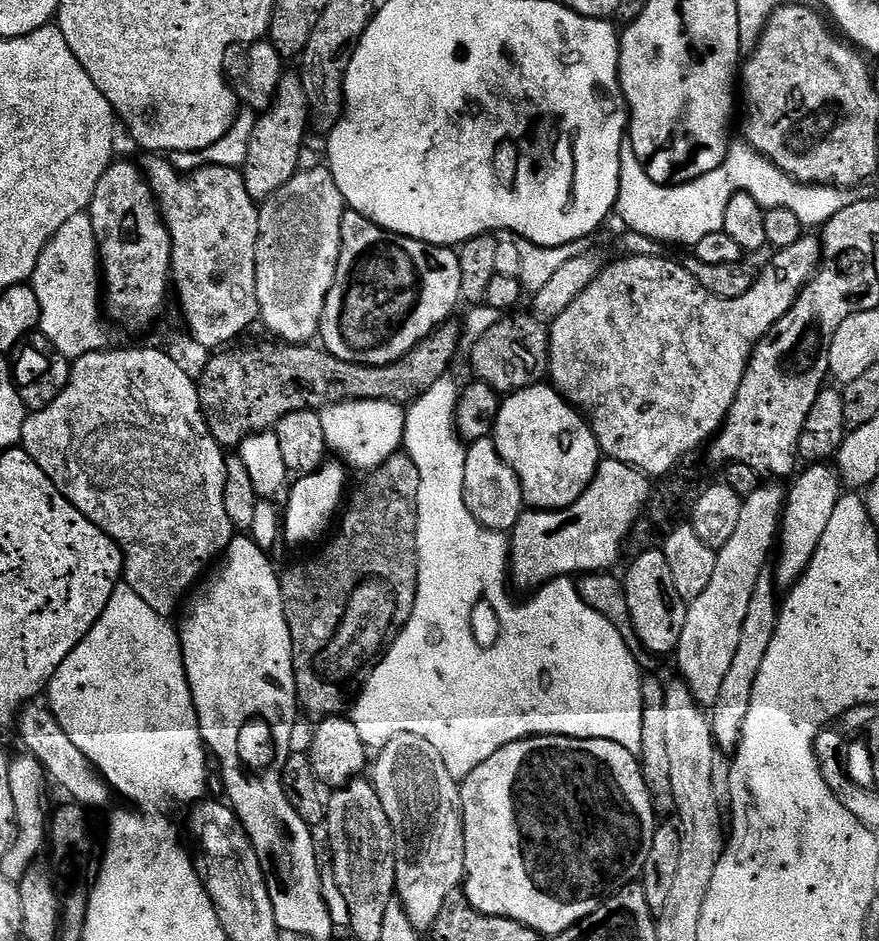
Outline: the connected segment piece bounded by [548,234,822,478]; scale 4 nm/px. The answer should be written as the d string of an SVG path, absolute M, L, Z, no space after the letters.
M805 234L801 236L794 246L773 251L772 261L757 275L754 286L742 298L733 300L723 300L714 294L710 294L700 285L697 280L688 273L687 267L683 263L675 264L672 260L667 260L667 255L654 257L642 257L625 255L624 260L616 261L610 268L605 267L594 282L590 284L570 304L562 314L558 314L556 320L551 321L548 341L550 350L548 351L548 371L550 373L550 383L581 416L587 420L592 427L592 432L596 435L596 441L601 453L609 460L617 460L626 466L636 468L649 478L663 478L673 471L672 468L683 456L688 456L699 444L707 445L715 437L716 433L724 427L724 420L728 417L728 411L732 409L732 403L736 401L738 386L742 386L742 378L748 369L748 363L752 357L752 351L757 344L768 335L768 331L784 317L794 306L794 302L800 297L803 291L816 275L822 259L822 244Z

